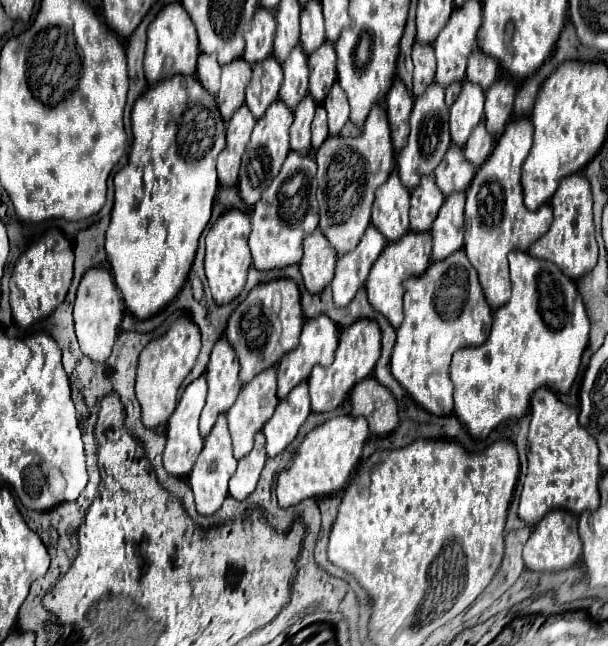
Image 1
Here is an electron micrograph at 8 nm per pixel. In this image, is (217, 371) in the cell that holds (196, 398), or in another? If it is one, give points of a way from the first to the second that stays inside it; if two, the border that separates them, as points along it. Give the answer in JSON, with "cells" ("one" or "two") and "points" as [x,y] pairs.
{"cells":"two","points":[[205,375],[208,385],[208,395],[206,405],[202,410],[199,421],[199,431],[202,435],[202,438],[205,439]]}

